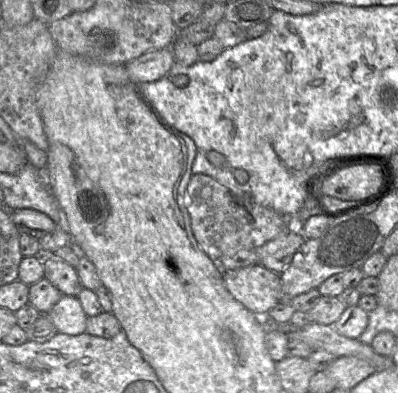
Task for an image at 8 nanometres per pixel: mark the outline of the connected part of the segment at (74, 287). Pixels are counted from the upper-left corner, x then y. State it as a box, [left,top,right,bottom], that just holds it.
[40,254,83,297]

